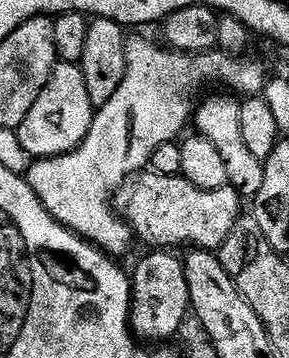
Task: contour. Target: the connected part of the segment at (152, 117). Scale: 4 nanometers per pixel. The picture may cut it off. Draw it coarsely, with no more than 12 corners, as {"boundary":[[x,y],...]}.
{"boundary":[[128,39],[125,78],[72,152],[26,182],[112,258],[115,191],[192,123],[206,84],[262,93],[251,54]]}

